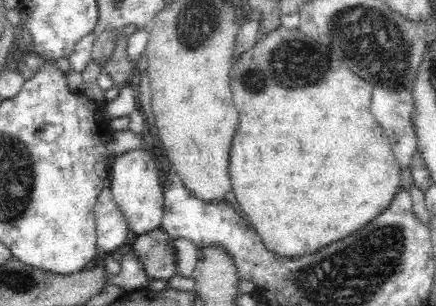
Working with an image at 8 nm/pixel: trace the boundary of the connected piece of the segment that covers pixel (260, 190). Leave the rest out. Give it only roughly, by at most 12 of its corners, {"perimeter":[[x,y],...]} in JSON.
{"perimeter":[[280,26],[240,54],[232,191],[298,258],[390,207],[372,83]]}

